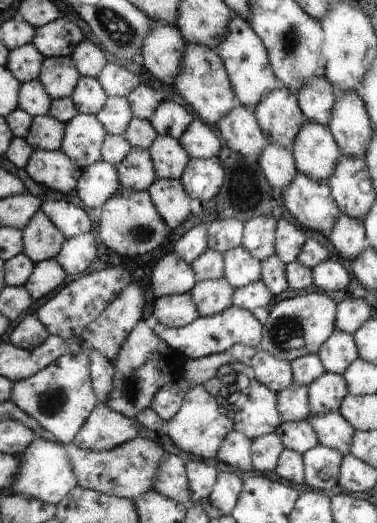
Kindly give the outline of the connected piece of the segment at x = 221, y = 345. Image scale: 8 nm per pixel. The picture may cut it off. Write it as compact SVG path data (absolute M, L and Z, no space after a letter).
M235 305L229 307L227 311L221 312L220 315L199 317L195 322L181 328L167 328L164 324L159 324L157 320L151 320L149 324L153 332L156 332L156 335L169 345L171 351L179 352L187 359L203 359L209 355L231 351L231 348L237 343L255 348L263 339L264 330L264 325L259 323L249 309L237 308Z

